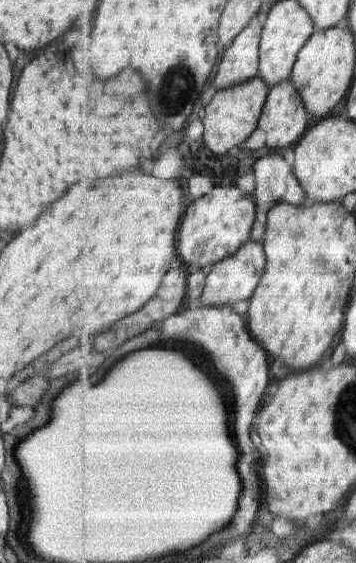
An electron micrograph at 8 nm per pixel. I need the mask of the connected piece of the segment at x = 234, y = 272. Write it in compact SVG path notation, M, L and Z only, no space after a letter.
M251 241L242 247L237 255L216 263L209 270L208 286L206 287L203 303L209 305L237 305L239 301L252 299L257 293L265 272L268 270L268 253L264 242Z

